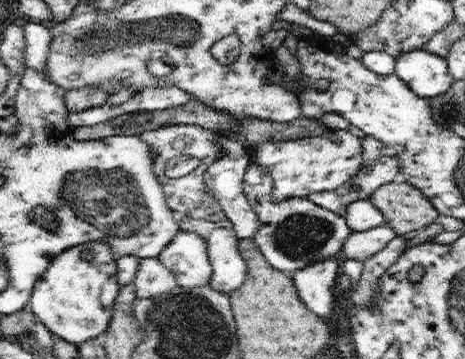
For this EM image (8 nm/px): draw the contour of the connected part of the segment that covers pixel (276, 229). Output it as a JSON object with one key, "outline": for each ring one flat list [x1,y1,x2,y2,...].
{"outline":[[250,163,244,176,243,192,258,214,259,230,252,241,259,247,266,261,278,271,292,277,299,269,314,262,341,257,342,246,352,233,345,216,321,208,308,197,274,201,271,198,272,188,271,175,261,165]]}

